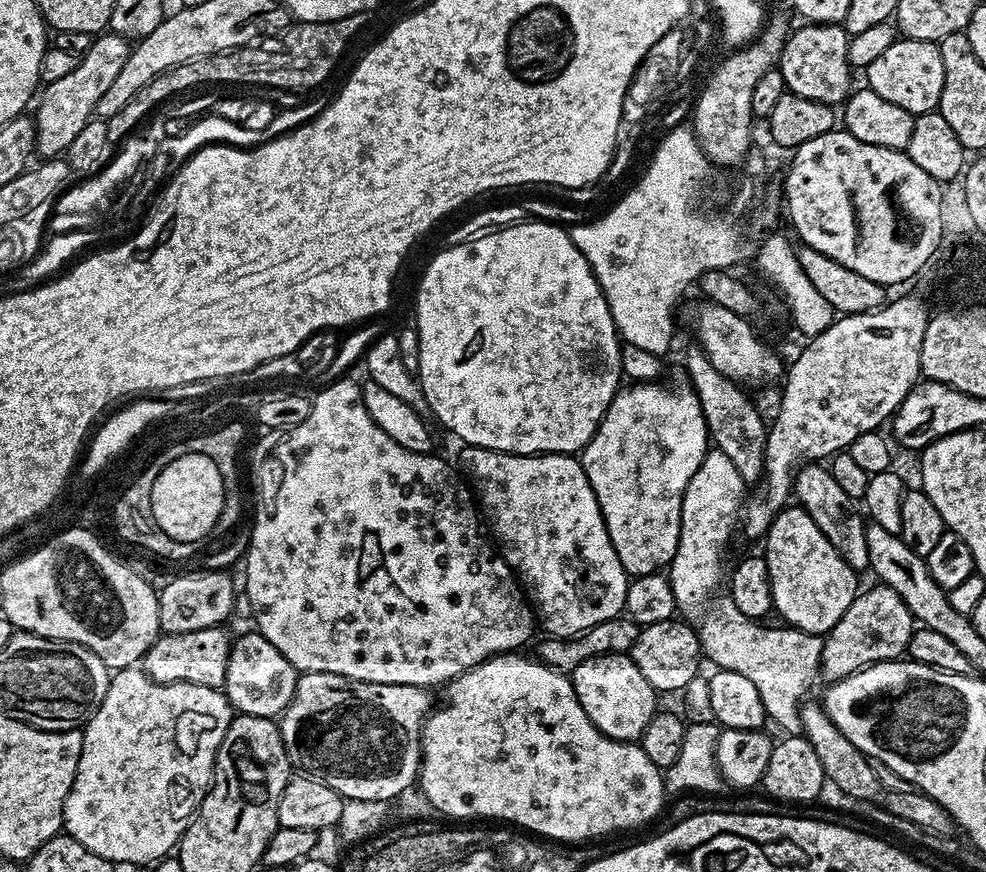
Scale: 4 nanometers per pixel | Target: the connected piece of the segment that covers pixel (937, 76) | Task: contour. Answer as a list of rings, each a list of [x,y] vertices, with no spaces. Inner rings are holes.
[[[898,38],[879,58],[874,58],[866,70],[867,87],[874,89],[886,102],[902,106],[902,110],[919,114],[933,111],[939,105],[944,71],[942,54],[931,40],[905,40]]]

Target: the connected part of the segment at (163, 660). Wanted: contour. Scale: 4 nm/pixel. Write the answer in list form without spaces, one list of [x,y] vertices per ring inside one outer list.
[[[217,626],[157,636],[142,661],[145,674],[159,684],[194,682],[198,686],[223,689],[233,641],[226,629],[227,627]]]

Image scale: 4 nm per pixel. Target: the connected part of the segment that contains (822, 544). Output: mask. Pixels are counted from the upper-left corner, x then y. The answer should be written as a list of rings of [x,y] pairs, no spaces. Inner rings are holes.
[[[785,506],[774,517],[769,526],[767,535],[762,540],[763,555],[767,564],[768,574],[771,582],[771,596],[773,609],[779,612],[780,616],[791,627],[801,628],[803,632],[814,632],[817,634],[827,634],[832,627],[846,614],[850,602],[854,602],[858,595],[856,580],[858,573],[854,571],[846,561],[830,546],[826,534],[814,526],[814,518],[799,506]]]

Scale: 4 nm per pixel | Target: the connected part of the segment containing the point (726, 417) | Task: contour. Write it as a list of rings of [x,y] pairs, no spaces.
[[[693,346],[684,356],[684,368],[688,371],[687,383],[695,392],[702,406],[704,420],[708,424],[708,438],[715,451],[726,454],[730,462],[744,479],[745,485],[759,481],[764,475],[764,447],[769,429],[766,420],[760,417],[758,409],[744,392],[745,389],[734,380],[728,380],[711,365],[710,358],[699,347]]]

